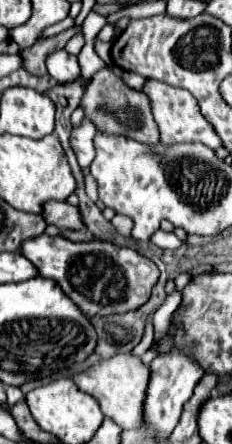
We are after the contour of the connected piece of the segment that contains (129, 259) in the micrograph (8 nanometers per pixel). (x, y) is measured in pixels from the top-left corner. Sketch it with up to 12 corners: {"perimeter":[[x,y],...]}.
{"perimeter":[[42,233],[22,247],[88,315],[140,309],[160,269],[134,249]]}

